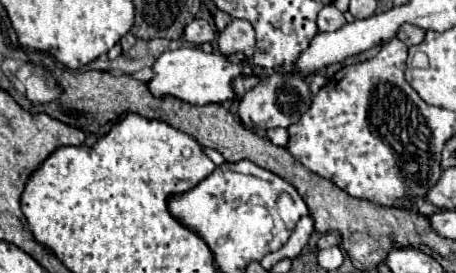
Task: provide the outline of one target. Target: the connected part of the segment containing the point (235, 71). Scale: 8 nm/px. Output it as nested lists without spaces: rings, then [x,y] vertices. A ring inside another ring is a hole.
[[[183,47],[175,51],[165,51],[153,63],[153,79],[147,83],[153,95],[173,95],[191,105],[207,105],[207,103],[225,103],[233,99],[231,79],[237,75],[251,75],[253,69],[245,63],[243,55],[225,57],[221,53],[205,53],[199,47]]]

